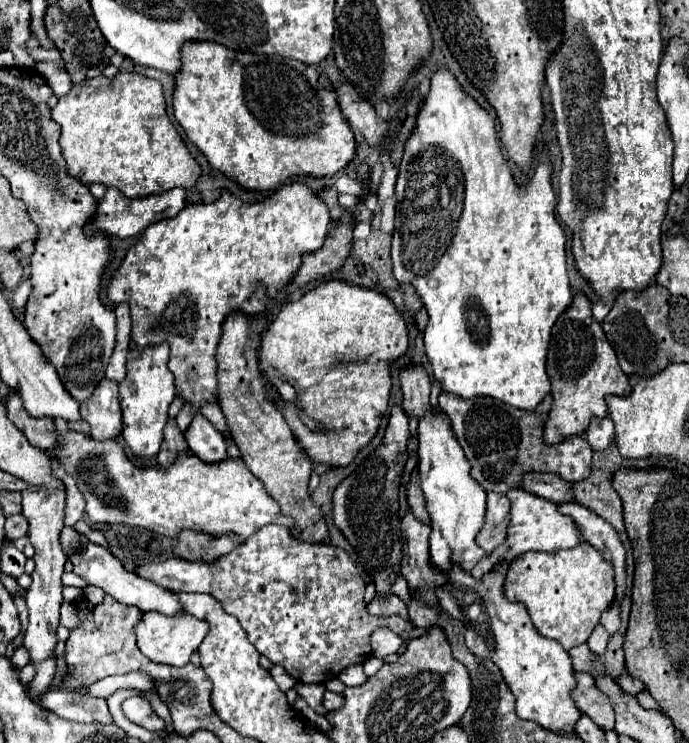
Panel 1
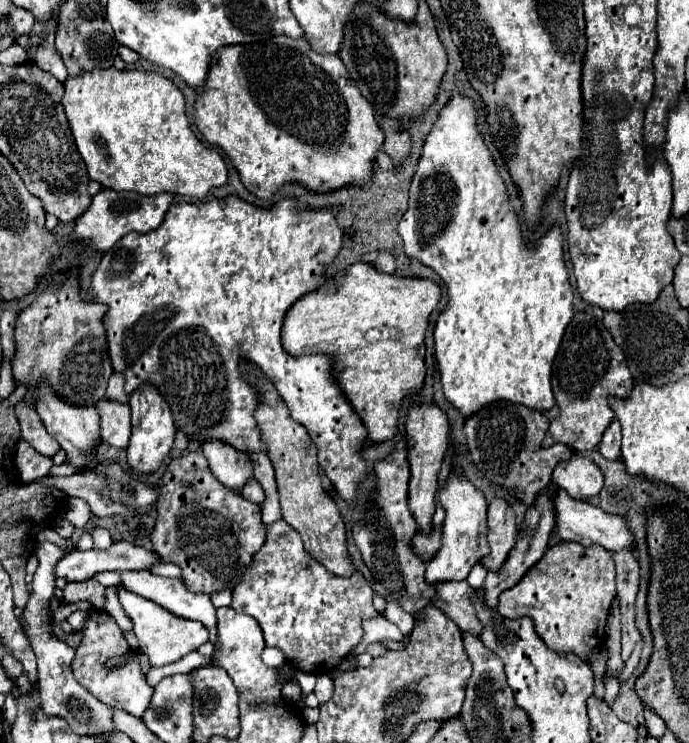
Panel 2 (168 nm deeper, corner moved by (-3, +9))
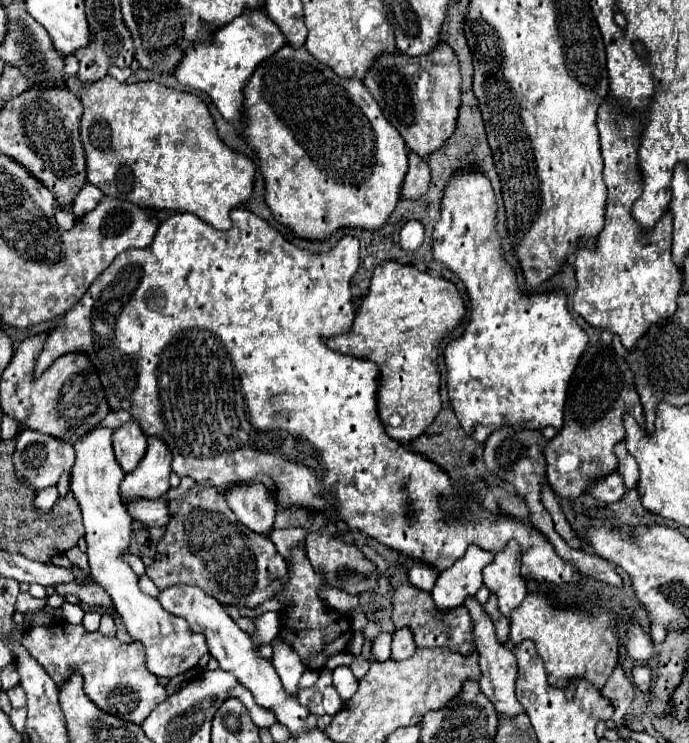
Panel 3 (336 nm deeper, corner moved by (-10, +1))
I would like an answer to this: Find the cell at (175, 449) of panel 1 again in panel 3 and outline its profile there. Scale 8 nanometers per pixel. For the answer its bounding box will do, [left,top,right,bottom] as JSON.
[146,485,288,609]

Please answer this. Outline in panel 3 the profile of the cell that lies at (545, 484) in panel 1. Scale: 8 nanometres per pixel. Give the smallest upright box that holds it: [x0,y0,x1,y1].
[588,473,626,503]

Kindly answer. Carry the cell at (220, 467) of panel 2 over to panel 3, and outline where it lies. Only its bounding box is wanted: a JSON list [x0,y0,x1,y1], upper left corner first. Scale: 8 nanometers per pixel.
[224,483,276,535]

